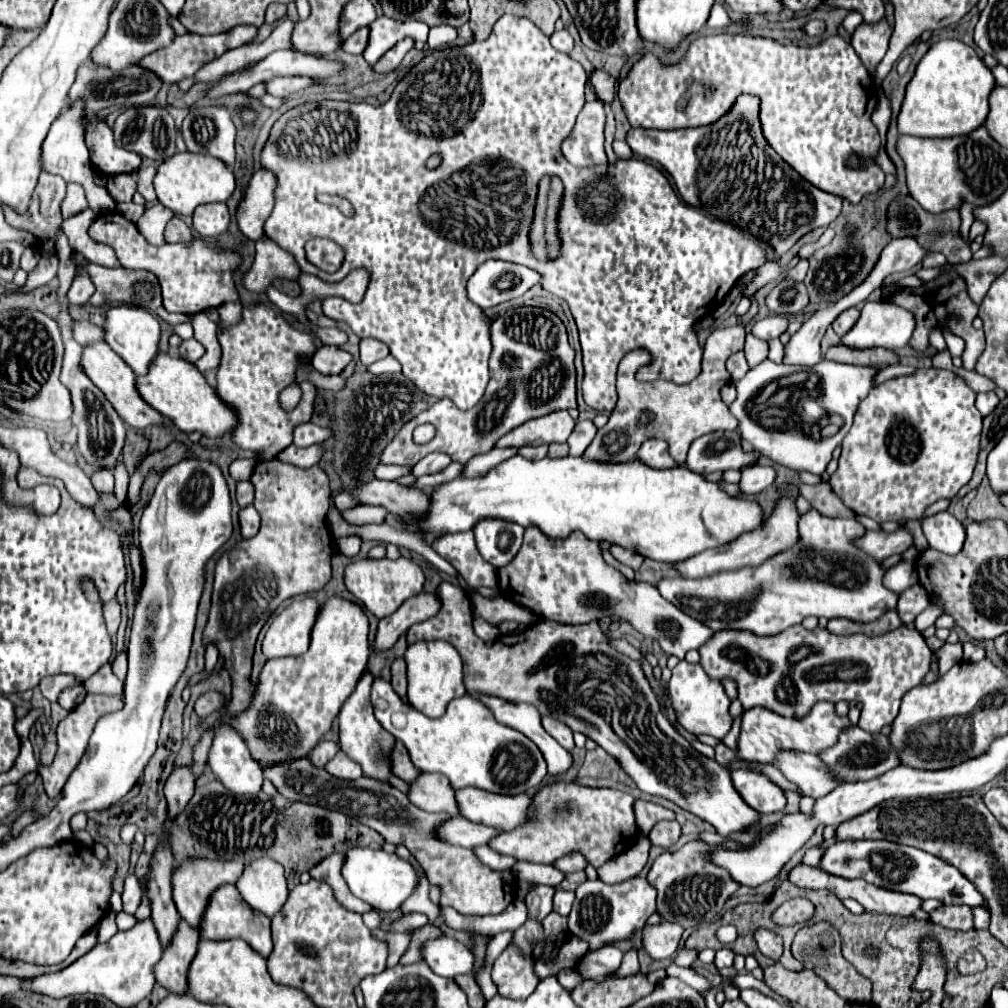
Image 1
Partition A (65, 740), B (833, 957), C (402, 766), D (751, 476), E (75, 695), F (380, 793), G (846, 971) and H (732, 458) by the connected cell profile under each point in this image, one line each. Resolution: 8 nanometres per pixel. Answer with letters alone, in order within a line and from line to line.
A
B G
C
D
E
F
H

